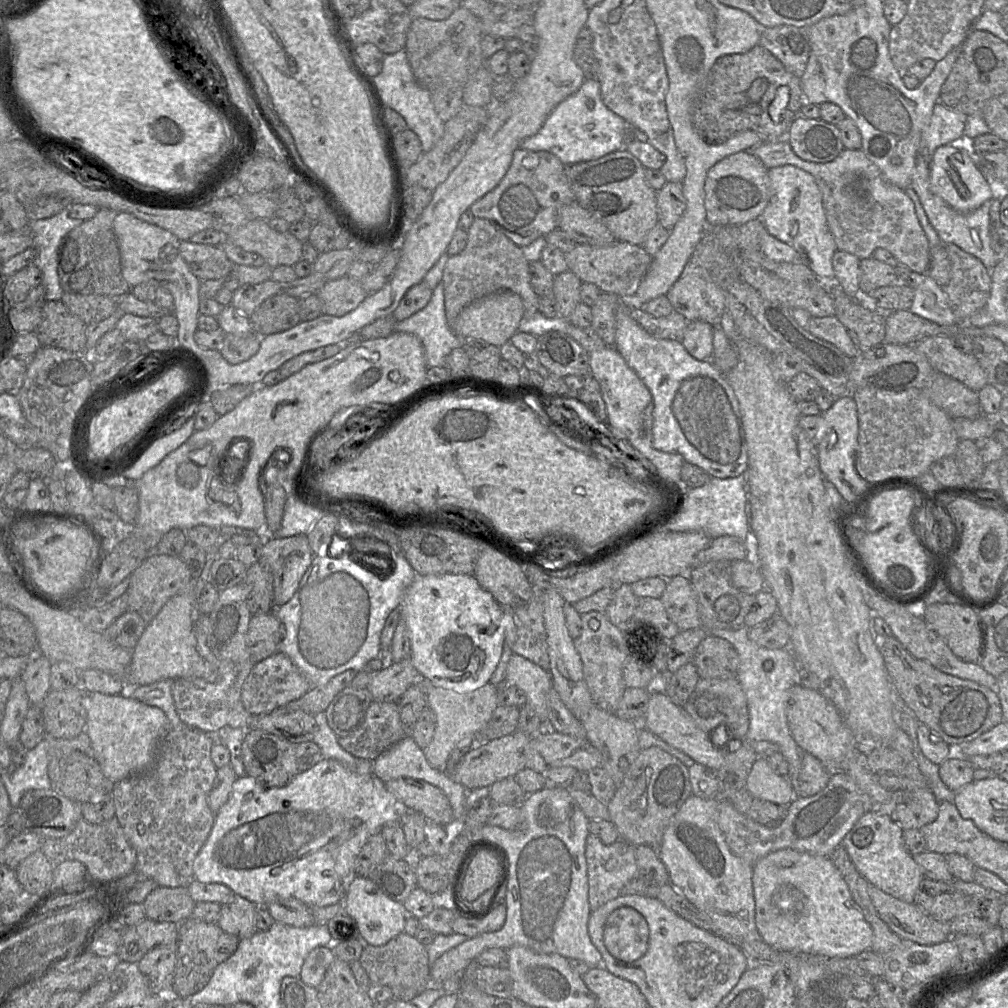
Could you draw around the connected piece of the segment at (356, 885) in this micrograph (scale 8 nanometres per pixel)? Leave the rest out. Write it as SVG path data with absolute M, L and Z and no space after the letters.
M354 875L343 899L343 911L356 922L359 937L367 945L382 946L404 931L407 912L403 903L387 897L368 877Z

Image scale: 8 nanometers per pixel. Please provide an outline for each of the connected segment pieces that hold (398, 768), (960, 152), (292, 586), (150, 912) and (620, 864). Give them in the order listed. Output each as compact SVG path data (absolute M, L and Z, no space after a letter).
M406 735L400 741L385 750L372 762L372 774L384 783L398 778L413 778L426 781L439 788L448 798L453 814L454 825L447 827L454 831L463 830L463 819L466 815L466 796L467 789L456 782L449 774L442 769L432 767L427 761L423 749L421 749L410 735Z
M952 142L936 149L931 161L930 190L962 213L971 212L992 198L1001 198L999 187L982 173L968 142Z
M264 533L260 560L269 564L273 574L275 606L293 597L312 559L307 534L274 537Z
M158 886L146 897L143 908L148 919L179 924L191 917L195 904L187 886Z
M589 832L586 839L585 857L587 861L588 899L592 912L620 896L626 883L638 876L635 848L636 846L621 839L611 845L605 845L598 837Z

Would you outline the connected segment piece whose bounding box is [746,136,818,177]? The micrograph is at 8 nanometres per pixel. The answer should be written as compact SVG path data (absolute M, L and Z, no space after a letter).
M787 136L778 141L763 142L752 150L746 151L751 151L768 169L792 165L813 177L818 175L818 163L804 161L799 158L787 142Z

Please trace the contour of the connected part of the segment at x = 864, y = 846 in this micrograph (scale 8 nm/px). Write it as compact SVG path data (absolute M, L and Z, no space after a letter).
M871 810L861 816L842 841L858 872L873 886L907 903L914 902L916 891L924 876L903 843L903 829L889 815Z

